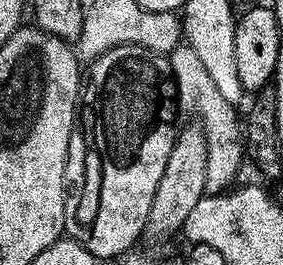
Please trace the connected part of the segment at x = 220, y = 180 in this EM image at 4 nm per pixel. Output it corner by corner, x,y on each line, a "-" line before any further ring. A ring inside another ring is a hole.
181,44
170,55
172,75
176,77
176,92
181,107
189,106
197,114
198,124
208,137
208,163
206,164
206,191
223,194
237,181
240,165
245,165
246,151
242,143
242,118
236,115
237,107
218,92
210,80
205,65
198,60
194,48
-
233,181
233,182
232,182
-
232,182
232,183
231,183

